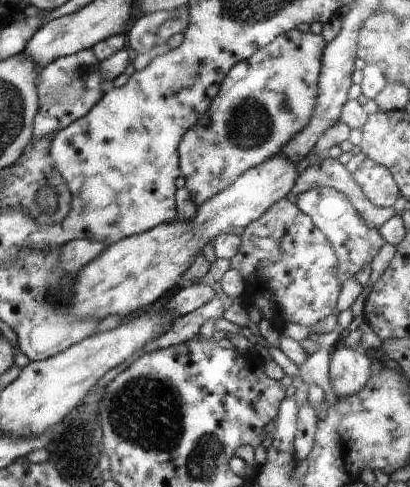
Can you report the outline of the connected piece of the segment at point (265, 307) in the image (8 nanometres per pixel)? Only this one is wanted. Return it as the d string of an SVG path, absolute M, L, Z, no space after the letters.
M289 197L276 201L260 219L245 227L240 249L228 263L244 277L243 304L258 308L261 317L278 331L288 323L312 327L337 307L341 283L336 277L335 250Z

